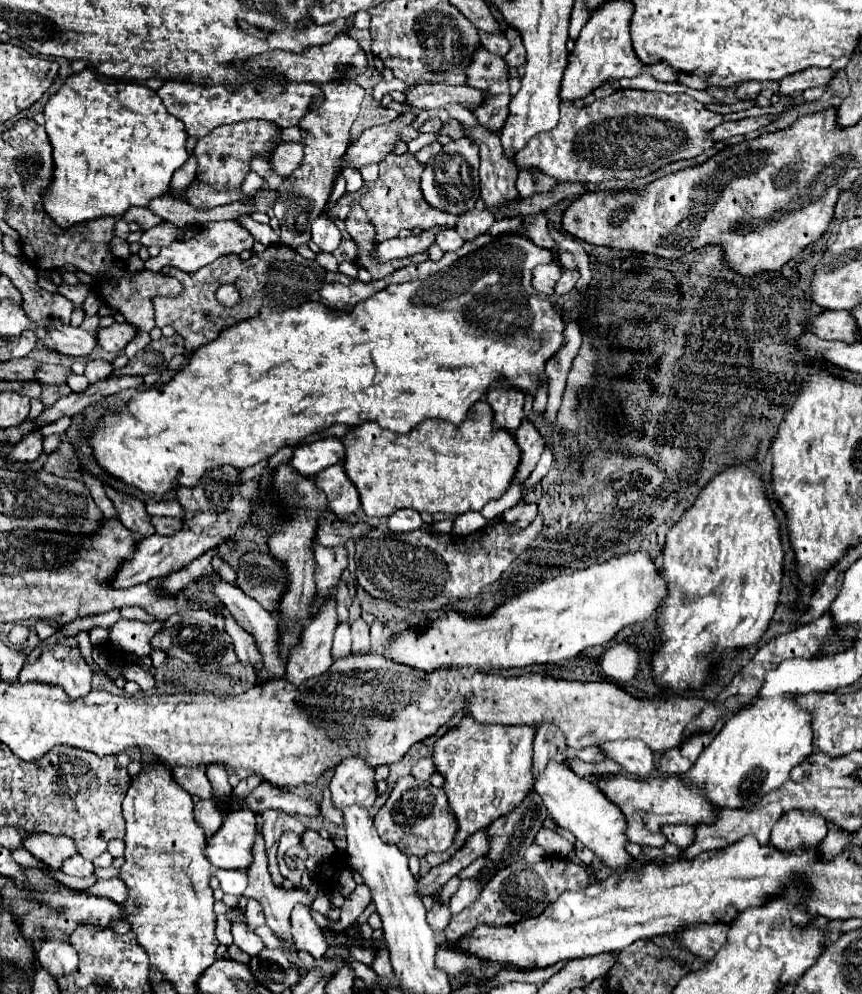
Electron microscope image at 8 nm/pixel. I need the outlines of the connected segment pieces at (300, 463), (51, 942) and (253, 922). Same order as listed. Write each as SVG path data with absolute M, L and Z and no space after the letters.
M325 438L295 446L289 466L295 468L303 478L309 478L341 460L343 460L343 446L339 446L339 438Z
M45 938L41 940L41 948L37 952L37 960L43 968L47 968L53 976L65 976L75 970L77 952L69 944L69 940Z
M247 900L247 924L249 926L261 926L263 924L263 910L259 902Z

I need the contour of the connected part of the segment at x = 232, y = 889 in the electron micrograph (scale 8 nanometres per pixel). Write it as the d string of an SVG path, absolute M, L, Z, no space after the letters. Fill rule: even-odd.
M215 870L215 876L225 894L241 896L243 888L247 888L247 874L239 870Z

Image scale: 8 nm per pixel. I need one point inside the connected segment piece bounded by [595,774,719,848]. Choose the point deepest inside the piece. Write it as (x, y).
(647, 805)

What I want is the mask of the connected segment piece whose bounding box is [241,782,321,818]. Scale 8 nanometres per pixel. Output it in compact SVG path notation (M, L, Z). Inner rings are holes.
M261 782L255 790L251 790L247 796L243 796L243 806L253 810L253 814L263 814L265 810L279 810L289 816L301 814L317 818L321 816L321 808L317 802L299 798L291 792L283 792L277 786L271 786L269 782Z

